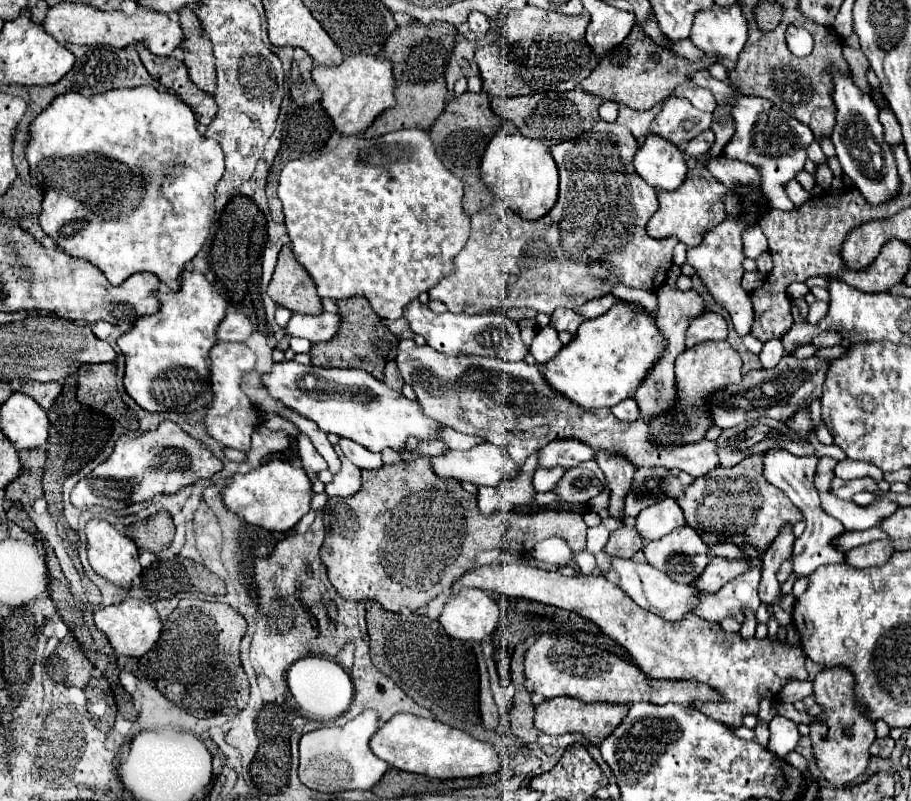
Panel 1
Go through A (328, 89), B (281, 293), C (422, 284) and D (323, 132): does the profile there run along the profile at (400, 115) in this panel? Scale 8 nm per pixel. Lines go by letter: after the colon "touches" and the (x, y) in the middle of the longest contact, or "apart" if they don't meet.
A: touches (382, 111)
B: apart
C: touches (394, 130)
D: apart

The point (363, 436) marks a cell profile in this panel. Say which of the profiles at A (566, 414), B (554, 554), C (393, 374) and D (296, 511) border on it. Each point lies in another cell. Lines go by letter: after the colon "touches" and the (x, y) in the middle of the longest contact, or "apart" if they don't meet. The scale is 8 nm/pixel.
A: touches (428, 415)
B: apart
C: touches (390, 387)
D: apart

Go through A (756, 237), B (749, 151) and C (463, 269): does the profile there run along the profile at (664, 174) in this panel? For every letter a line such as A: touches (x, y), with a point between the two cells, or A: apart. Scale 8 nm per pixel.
A: apart
B: apart
C: touches (638, 172)

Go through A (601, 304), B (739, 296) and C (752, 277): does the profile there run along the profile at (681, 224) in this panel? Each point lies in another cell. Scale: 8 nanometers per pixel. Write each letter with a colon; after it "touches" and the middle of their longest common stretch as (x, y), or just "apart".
A: apart
B: touches (707, 232)
C: apart

